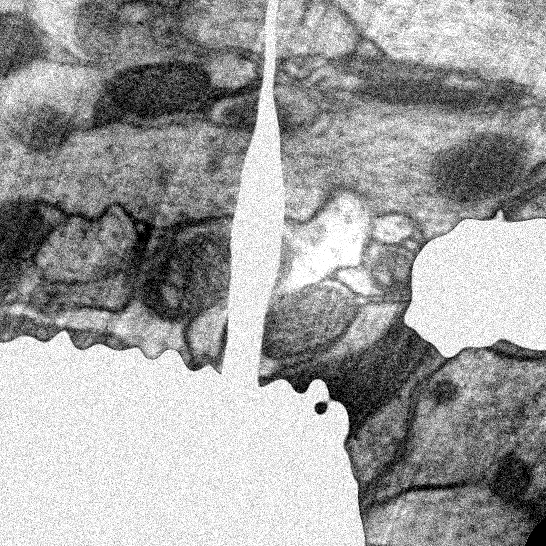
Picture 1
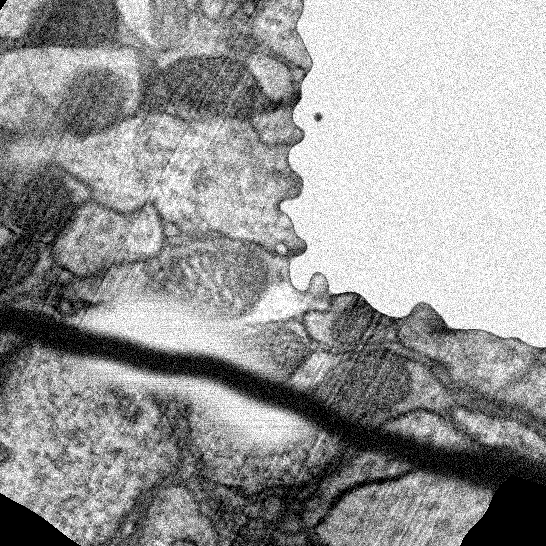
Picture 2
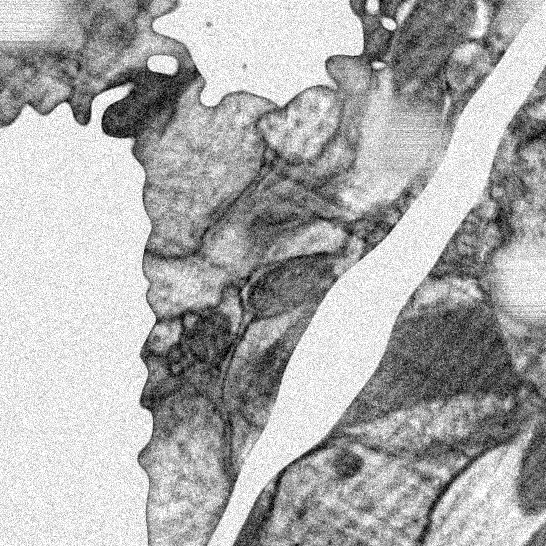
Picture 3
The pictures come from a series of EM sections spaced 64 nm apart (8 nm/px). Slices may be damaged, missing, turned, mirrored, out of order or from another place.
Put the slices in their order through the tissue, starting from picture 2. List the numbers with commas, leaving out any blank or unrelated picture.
2, 1, 3

